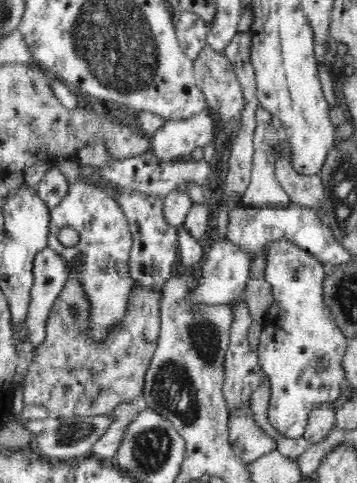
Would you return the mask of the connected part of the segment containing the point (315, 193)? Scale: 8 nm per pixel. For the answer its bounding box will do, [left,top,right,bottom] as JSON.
[275,160,325,209]

